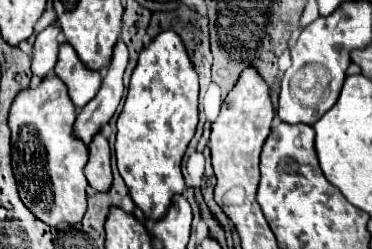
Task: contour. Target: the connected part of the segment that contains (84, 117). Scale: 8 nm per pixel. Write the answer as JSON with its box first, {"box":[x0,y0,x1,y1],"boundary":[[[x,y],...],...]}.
{"box":[73,40,129,146],"boundary":[[[119,40],[117,48],[113,52],[113,60],[111,60],[111,64],[107,68],[107,74],[103,78],[101,90],[77,116],[73,136],[79,138],[85,146],[91,144],[91,140],[101,132],[101,128],[105,124],[109,124],[109,120],[117,112],[117,106],[119,106],[119,102],[123,98],[123,92],[125,92],[123,72],[125,72],[125,66],[127,66],[127,58],[129,58],[127,48]]]}

